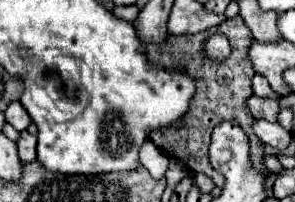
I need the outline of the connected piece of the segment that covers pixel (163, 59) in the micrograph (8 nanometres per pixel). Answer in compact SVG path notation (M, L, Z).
M220 24L218 32L222 32L232 46L232 54L228 60L224 62L210 62L204 54L202 54L202 42L212 34L212 32L202 32L202 34L194 34L188 36L188 46L182 46L180 40L168 38L164 44L148 44L146 46L146 56L148 62L160 68L166 68L168 72L180 72L180 74L190 74L196 82L196 92L190 100L190 108L186 112L186 116L180 120L178 126L166 126L166 128L156 128L150 130L150 140L162 148L168 156L178 158L180 162L184 162L188 166L188 170L192 172L204 172L208 174L218 186L224 184L224 178L218 178L218 170L214 170L210 166L208 160L208 146L210 146L210 136L214 126L222 124L222 122L236 122L240 124L240 128L246 132L246 136L250 138L250 160L254 164L254 168L262 170L264 174L268 174L268 170L262 164L262 146L258 136L252 132L252 116L246 108L246 100L252 96L250 84L252 84L252 76L254 76L254 68L248 60L248 46L252 42L252 32L244 26L244 24Z

